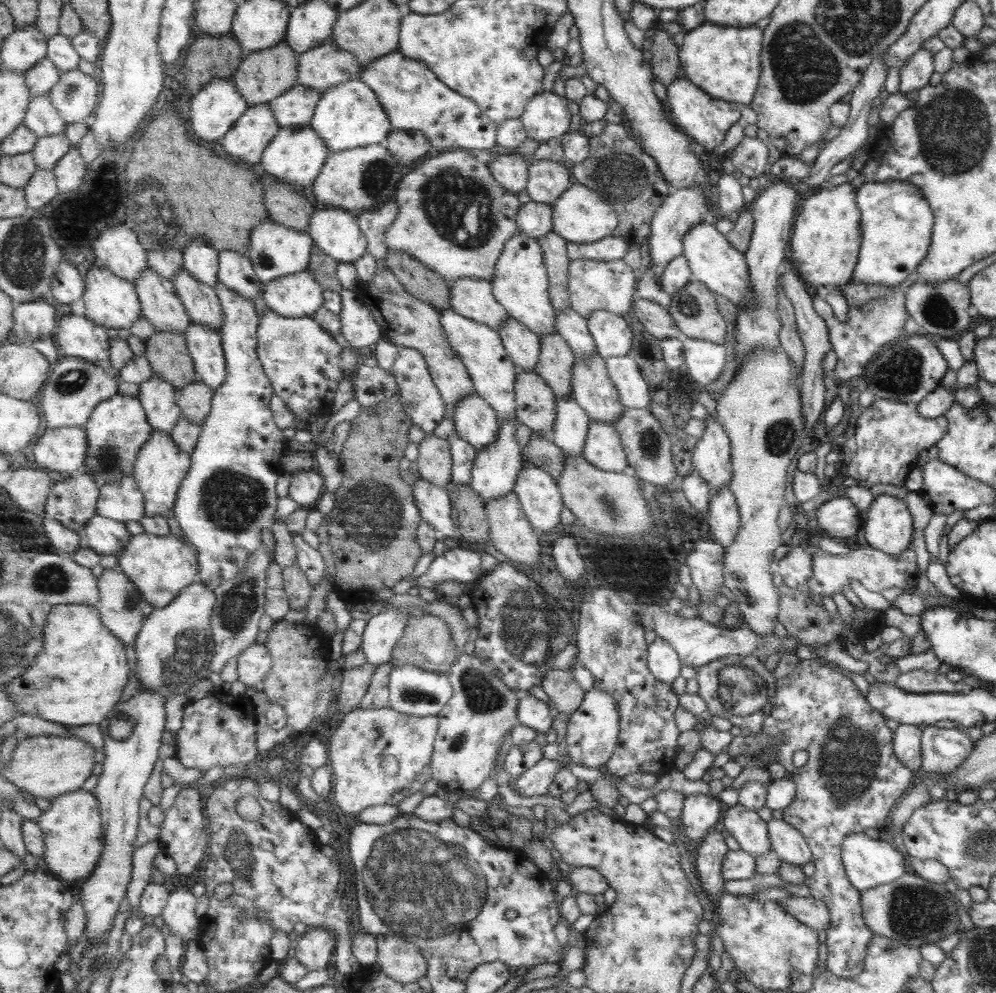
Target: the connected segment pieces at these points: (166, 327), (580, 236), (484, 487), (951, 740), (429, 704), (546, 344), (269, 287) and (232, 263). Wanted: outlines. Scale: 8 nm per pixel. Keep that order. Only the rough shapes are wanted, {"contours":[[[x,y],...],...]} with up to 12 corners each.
{"contours":[[[149,266],[134,283],[156,330],[185,336],[193,320],[174,282]],[[583,183],[552,204],[568,242],[597,242],[619,226],[618,211]],[[515,424],[478,452],[470,485],[485,504],[513,491],[523,448]],[[921,726],[920,768],[951,772],[971,752],[957,729]],[[406,664],[390,674],[391,708],[438,716],[449,674]],[[540,338],[535,371],[561,400],[574,396],[574,350]],[[307,270],[266,283],[269,309],[312,317],[323,290]],[[219,253],[220,282],[255,302],[261,283],[250,257]]]}

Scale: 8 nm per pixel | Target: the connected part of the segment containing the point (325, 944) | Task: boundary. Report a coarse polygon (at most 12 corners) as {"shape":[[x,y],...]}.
{"shape":[[311,927],[293,955],[309,971],[334,958],[338,934]]}

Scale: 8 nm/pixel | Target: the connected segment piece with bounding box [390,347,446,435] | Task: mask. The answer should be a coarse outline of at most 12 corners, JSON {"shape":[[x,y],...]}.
{"shape":[[399,347],[396,378],[415,428],[433,434],[445,403],[422,353]]}

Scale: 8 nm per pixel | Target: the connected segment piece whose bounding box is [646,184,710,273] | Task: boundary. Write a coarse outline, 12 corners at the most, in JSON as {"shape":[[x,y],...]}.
{"shape":[[710,188],[677,189],[657,209],[646,265],[684,254],[685,236],[707,214]]}

